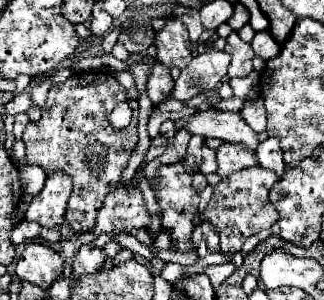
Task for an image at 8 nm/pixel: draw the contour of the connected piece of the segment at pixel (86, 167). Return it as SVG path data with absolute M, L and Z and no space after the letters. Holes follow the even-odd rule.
M96 71L96 79L92 73L74 73L64 83L58 83L50 89L46 105L42 107L42 117L30 123L22 135L26 143L26 159L32 165L40 165L48 175L54 171L64 171L72 179L72 195L68 199L66 221L78 233L90 231L96 221L98 205L102 205L102 197L114 189L120 181L120 173L126 167L134 145L138 143L138 101L128 99L126 89L102 71ZM128 101L134 117L128 129L116 131L112 129L106 115L120 103Z

